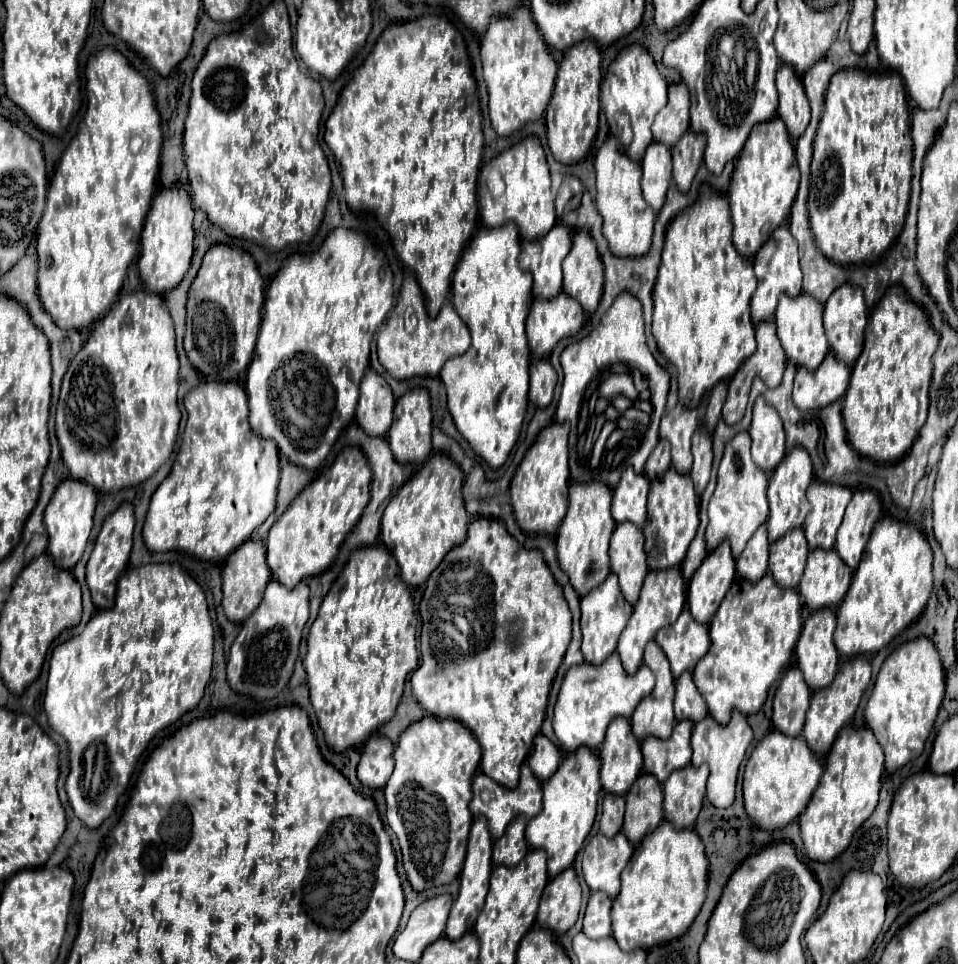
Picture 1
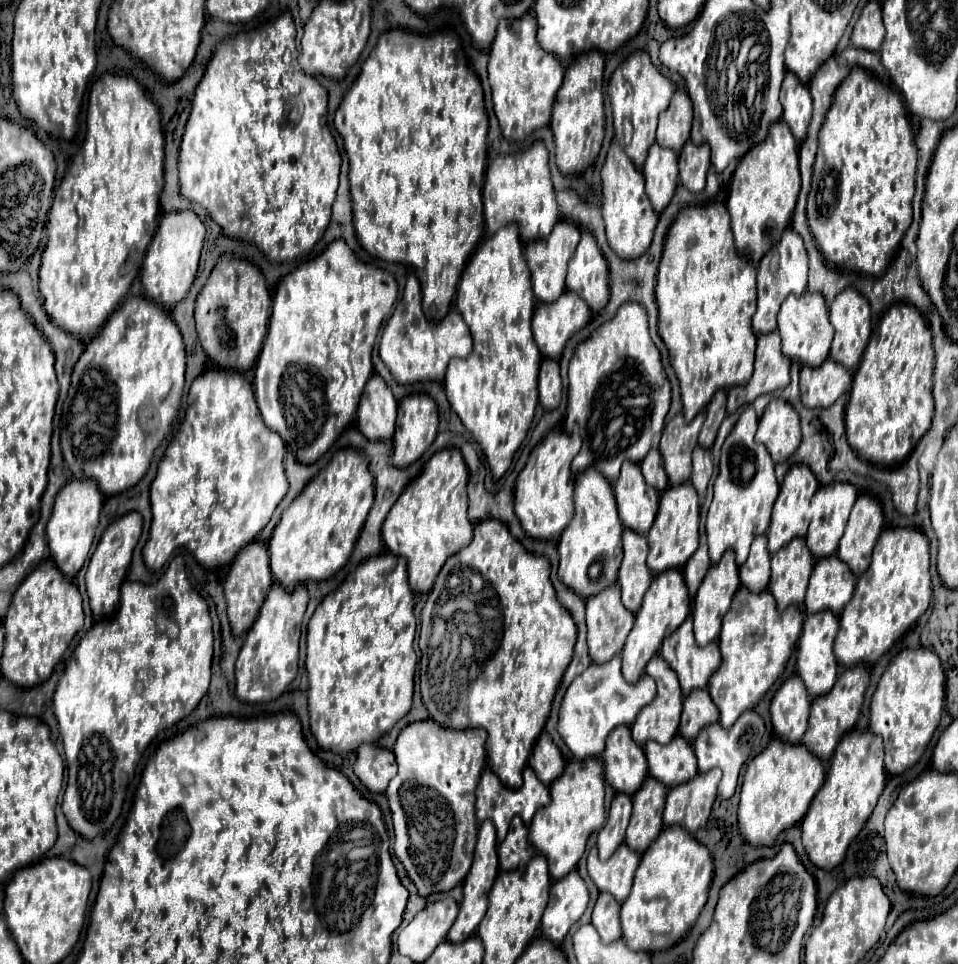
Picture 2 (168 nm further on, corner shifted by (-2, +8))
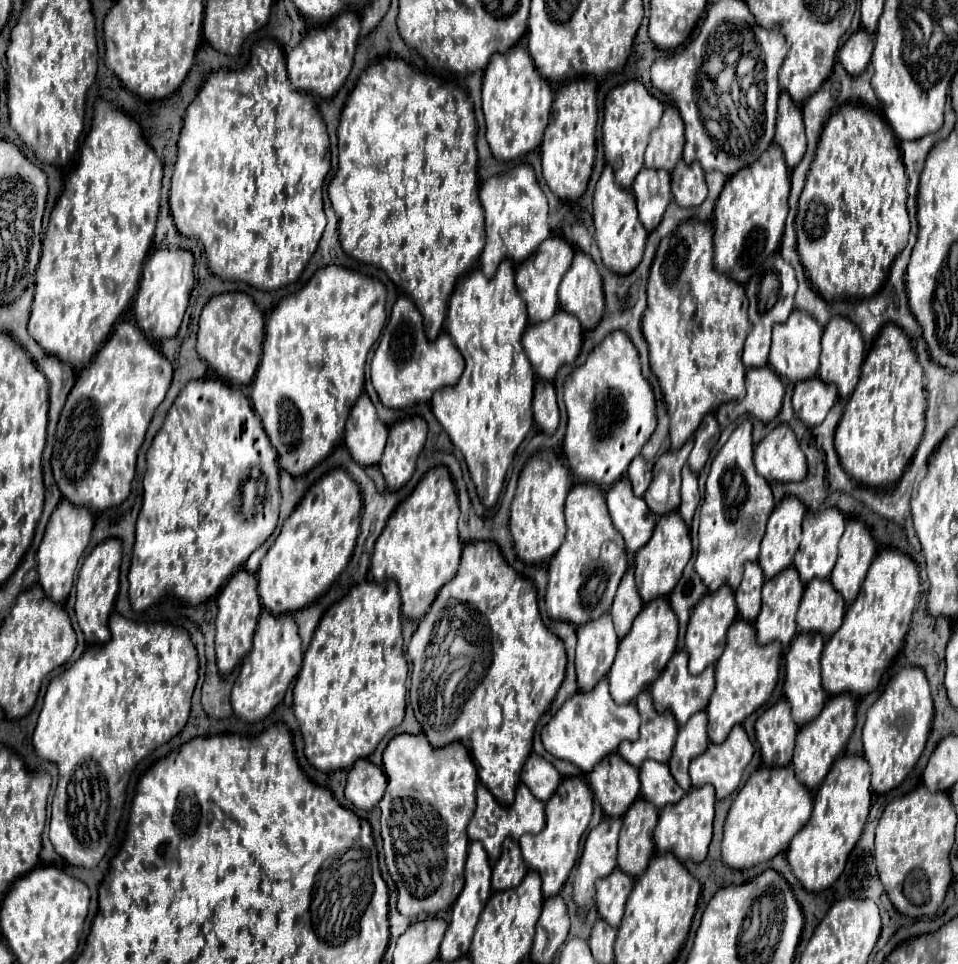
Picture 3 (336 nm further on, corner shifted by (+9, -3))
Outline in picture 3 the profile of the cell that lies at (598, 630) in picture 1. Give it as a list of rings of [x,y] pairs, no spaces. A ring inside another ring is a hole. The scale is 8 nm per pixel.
[[[608,613],[578,627],[576,673],[582,691],[590,691],[610,671],[616,647],[618,635]]]

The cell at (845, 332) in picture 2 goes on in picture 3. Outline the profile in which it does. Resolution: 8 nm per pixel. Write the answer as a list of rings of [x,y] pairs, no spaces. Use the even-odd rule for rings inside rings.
[[[832,317],[822,333],[822,355],[820,355],[820,369],[818,369],[818,377],[824,383],[832,383],[838,389],[838,395],[842,399],[848,399],[848,395],[852,393],[852,387],[856,387],[856,379],[860,377],[860,367],[864,361],[864,341],[862,341],[862,333],[858,329],[856,323],[852,323],[846,317]]]

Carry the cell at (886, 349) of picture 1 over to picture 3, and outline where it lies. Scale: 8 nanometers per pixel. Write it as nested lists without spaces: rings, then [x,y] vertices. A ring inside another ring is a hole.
[[[888,323],[882,327],[864,359],[860,381],[836,429],[834,443],[844,471],[870,487],[898,483],[922,439],[924,411],[924,373],[916,359],[916,351],[912,351],[908,335],[894,323]]]

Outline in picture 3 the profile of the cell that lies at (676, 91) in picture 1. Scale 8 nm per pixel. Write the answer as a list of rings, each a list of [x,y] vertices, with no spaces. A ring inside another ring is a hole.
[[[668,107],[660,119],[660,125],[652,131],[648,147],[646,147],[646,165],[652,169],[666,169],[672,171],[672,167],[678,163],[682,157],[682,147],[684,147],[684,123],[676,107]]]

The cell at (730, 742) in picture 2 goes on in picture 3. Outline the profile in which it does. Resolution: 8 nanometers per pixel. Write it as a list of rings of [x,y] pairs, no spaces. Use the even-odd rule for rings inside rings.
[[[736,725],[730,731],[730,735],[724,743],[720,743],[720,745],[708,743],[706,751],[690,761],[690,767],[688,767],[690,783],[692,783],[692,787],[702,787],[706,783],[712,783],[716,787],[716,799],[722,801],[722,799],[730,797],[736,791],[736,787],[742,779],[742,771],[750,763],[752,755],[754,755],[754,747],[752,747],[748,735],[746,735],[746,731],[742,729],[742,725]]]

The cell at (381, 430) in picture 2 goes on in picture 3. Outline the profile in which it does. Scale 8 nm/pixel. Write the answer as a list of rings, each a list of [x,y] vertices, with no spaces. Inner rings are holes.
[[[364,393],[352,407],[346,423],[346,447],[362,467],[378,465],[388,439],[388,427],[380,421],[370,397]]]

